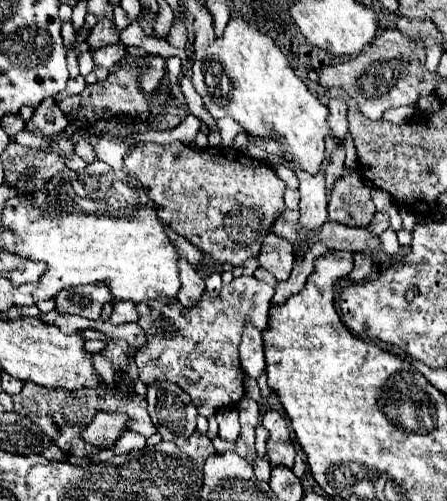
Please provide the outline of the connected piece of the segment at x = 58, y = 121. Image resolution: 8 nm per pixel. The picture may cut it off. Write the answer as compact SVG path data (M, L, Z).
M53 97L53 99L45 99L45 101L35 109L35 115L33 115L33 119L25 125L25 129L27 129L29 133L41 131L43 135L55 135L55 133L61 133L67 125L69 125L69 119L67 119L67 115L57 107L57 101L55 101L55 97Z

